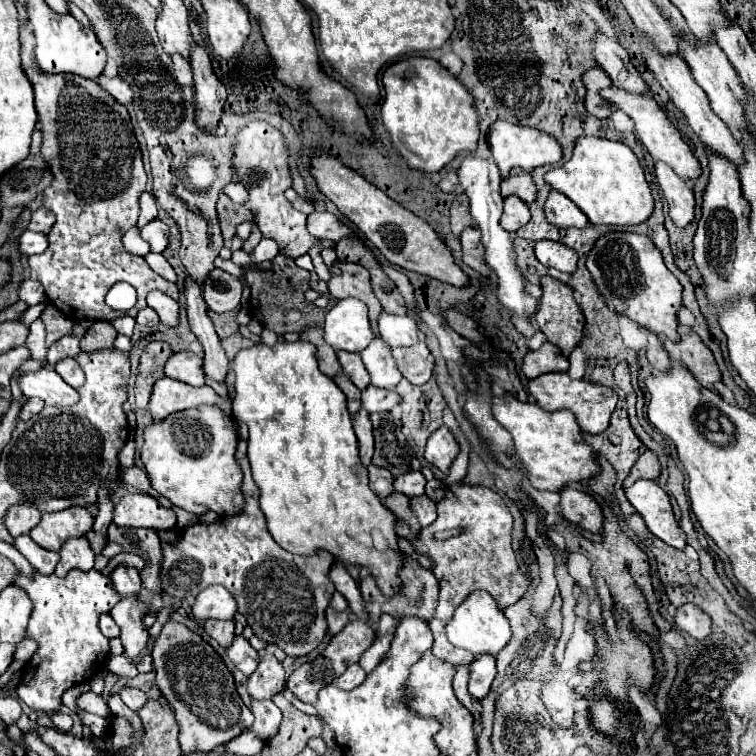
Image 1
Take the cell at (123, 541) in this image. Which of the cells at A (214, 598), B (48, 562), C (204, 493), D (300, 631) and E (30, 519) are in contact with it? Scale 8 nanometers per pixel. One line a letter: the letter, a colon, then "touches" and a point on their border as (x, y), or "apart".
A: apart
B: apart
C: apart
D: touches (161, 566)
E: apart

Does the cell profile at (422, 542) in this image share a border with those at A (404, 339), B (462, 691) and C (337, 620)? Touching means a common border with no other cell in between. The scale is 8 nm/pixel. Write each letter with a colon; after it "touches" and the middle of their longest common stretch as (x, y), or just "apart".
A: apart
B: touches (462, 664)
C: apart

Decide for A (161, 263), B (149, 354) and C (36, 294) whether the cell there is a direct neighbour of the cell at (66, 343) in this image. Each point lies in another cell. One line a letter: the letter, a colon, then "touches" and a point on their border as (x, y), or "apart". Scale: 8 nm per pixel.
A: apart
B: apart
C: apart

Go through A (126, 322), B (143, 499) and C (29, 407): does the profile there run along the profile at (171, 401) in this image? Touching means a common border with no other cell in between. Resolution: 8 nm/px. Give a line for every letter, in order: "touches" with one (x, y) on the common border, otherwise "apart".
A: apart
B: apart
C: apart

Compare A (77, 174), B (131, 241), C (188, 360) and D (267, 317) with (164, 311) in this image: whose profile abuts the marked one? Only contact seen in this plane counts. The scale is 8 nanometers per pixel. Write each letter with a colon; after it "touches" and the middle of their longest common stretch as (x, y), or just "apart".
A: touches (163, 291)
B: apart
C: apart
D: apart

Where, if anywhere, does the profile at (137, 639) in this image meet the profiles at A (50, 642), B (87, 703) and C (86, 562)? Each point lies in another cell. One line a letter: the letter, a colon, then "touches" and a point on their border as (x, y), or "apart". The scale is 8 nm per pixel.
A: touches (114, 605)
B: apart
C: apart

